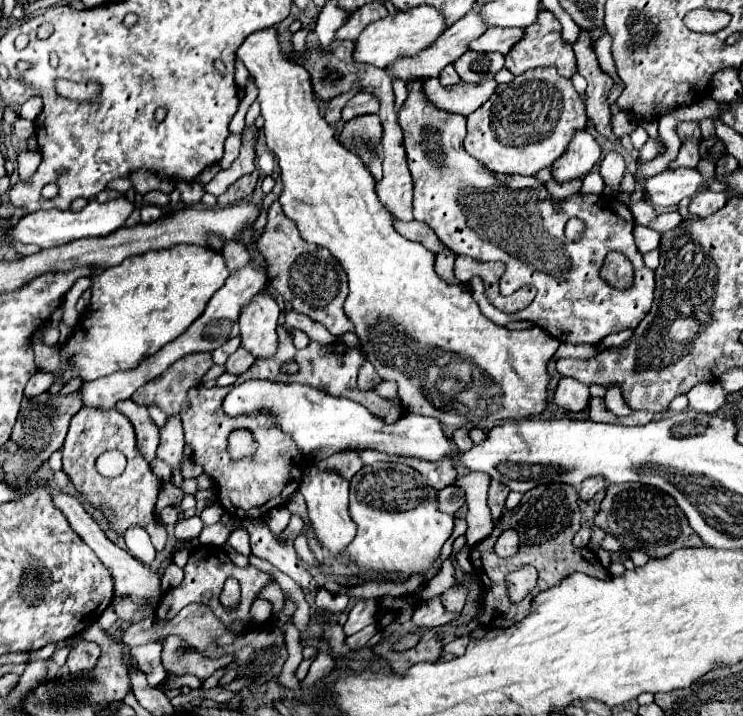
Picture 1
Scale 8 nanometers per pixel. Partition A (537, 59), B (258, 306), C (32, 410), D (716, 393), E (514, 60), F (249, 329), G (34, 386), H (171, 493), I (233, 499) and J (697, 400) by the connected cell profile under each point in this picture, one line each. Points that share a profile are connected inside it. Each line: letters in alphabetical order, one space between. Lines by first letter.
A E
B F
C
D J
G
H
I

